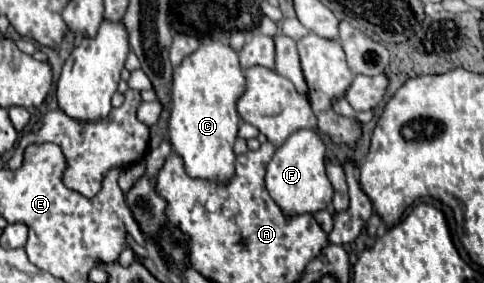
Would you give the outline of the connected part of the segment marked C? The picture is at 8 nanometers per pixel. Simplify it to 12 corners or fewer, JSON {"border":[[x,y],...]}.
{"border":[[237,52],[173,70],[169,140],[193,178],[233,176]]}

